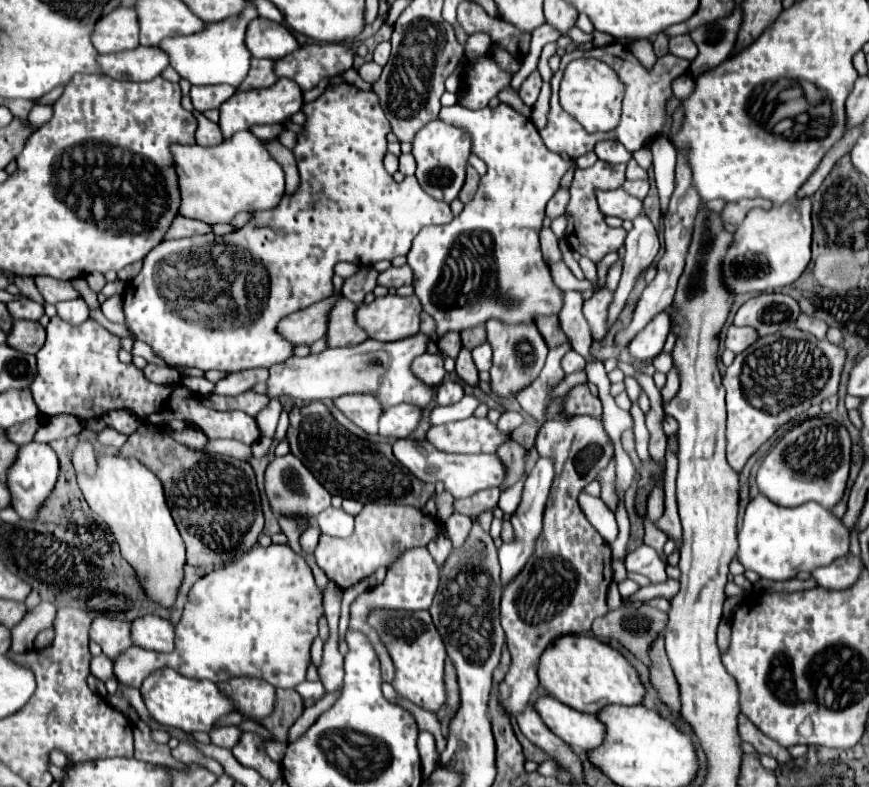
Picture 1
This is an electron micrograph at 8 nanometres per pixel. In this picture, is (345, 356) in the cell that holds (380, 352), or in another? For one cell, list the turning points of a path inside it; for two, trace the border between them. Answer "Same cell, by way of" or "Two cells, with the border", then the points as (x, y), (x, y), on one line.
Same cell, by way of (361, 360)

